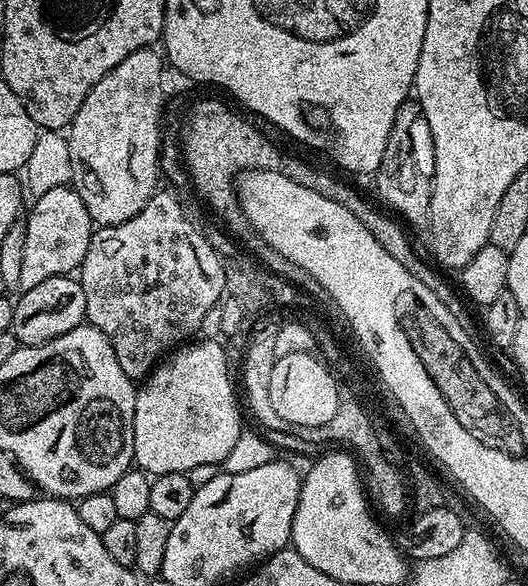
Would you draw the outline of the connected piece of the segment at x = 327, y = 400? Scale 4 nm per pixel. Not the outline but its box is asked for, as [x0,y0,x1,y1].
[270,352,338,430]

